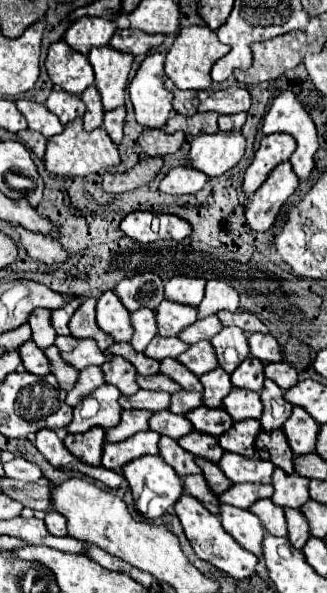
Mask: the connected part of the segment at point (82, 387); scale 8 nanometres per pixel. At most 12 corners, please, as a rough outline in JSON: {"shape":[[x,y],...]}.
{"shape":[[97,366],[79,370],[77,384],[65,402],[77,406],[85,396],[103,384]]}

